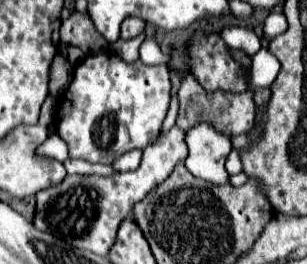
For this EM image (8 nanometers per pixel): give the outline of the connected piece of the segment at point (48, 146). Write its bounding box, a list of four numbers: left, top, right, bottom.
[36,125,68,161]

